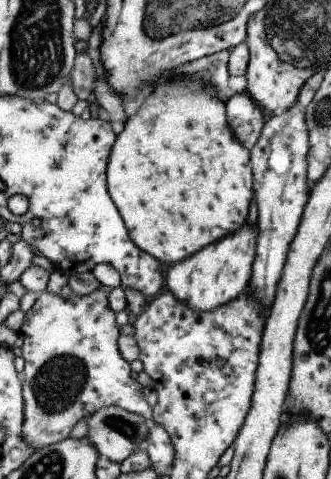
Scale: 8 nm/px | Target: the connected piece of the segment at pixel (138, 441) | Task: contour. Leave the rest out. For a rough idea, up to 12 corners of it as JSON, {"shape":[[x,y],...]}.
{"shape":[[119,406],[87,418],[101,456],[123,463],[153,423]]}

